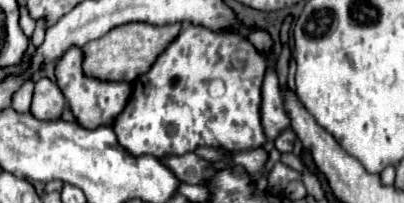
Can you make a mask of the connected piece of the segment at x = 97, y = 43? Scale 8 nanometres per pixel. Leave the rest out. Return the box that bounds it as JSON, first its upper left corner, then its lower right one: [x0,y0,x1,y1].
[84,22,180,82]

